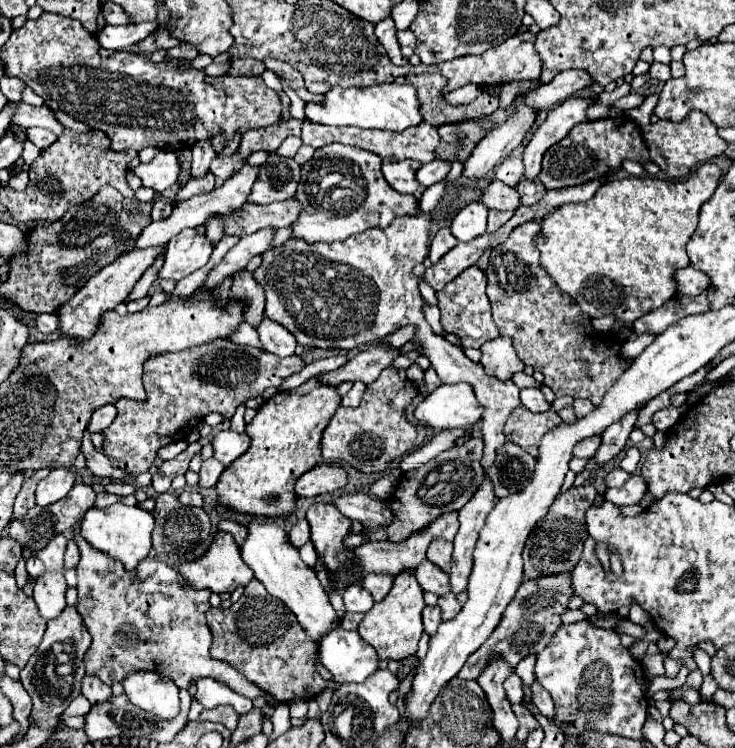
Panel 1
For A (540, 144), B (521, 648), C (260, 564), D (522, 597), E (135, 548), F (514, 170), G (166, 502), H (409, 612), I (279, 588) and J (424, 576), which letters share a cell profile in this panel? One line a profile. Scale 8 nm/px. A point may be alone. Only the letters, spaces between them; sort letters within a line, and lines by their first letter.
A
B D
C I
E
F
G
H
J

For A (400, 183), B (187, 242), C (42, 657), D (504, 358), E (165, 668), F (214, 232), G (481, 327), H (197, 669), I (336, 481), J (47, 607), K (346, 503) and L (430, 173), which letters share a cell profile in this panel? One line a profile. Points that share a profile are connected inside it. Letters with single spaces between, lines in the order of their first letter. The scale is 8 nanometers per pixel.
A
B
C
D
E H
F
G
I
J
K
L

